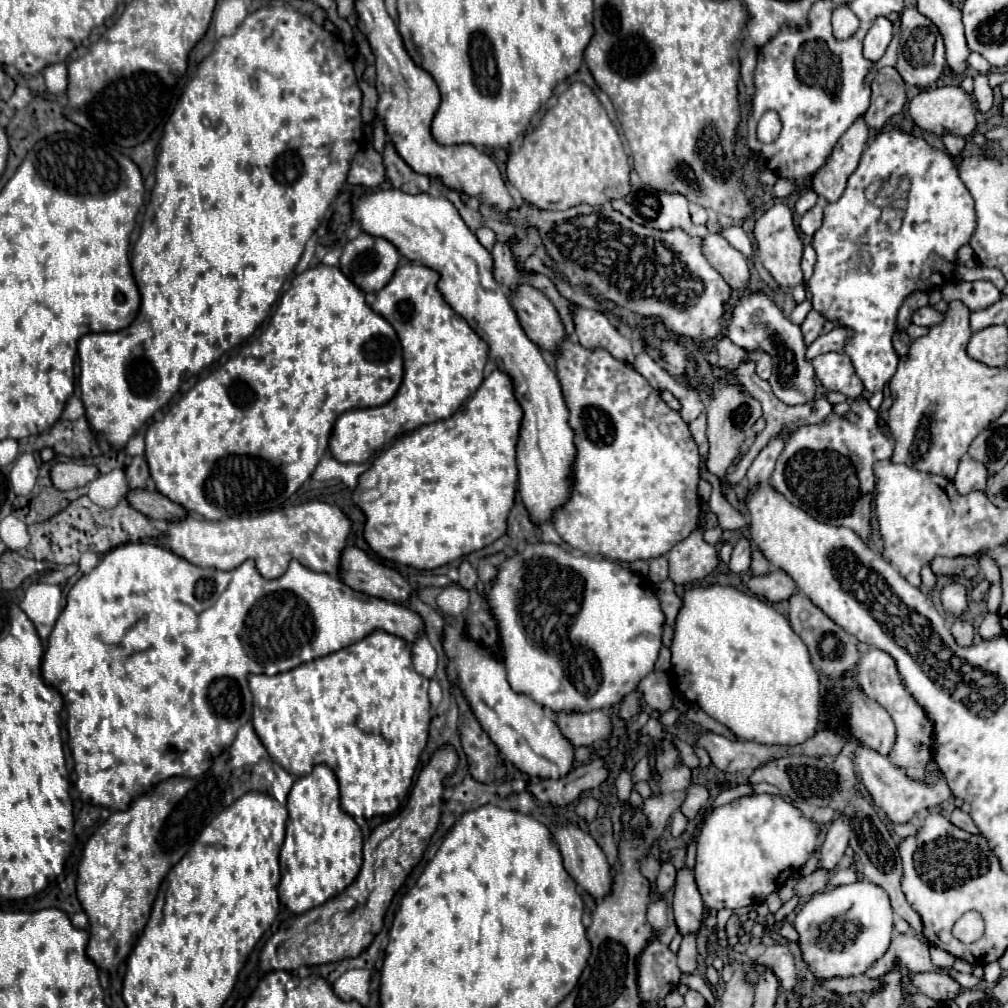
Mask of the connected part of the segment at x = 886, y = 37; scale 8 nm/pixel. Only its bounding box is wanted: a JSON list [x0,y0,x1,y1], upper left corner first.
[864,17,894,61]

